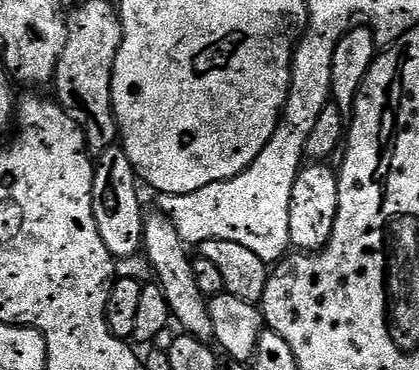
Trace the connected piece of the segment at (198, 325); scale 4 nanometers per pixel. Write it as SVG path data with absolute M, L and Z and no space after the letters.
M161 212L153 213L145 215L142 237L144 254L152 267L153 277L157 285L162 287L164 300L168 300L173 321L179 322L185 333L209 343L214 337L212 316L207 298L202 295L200 288L196 288L196 276L192 276L192 258L191 255L186 255L188 247L183 242L180 232L176 232L176 224L172 224L168 215Z

